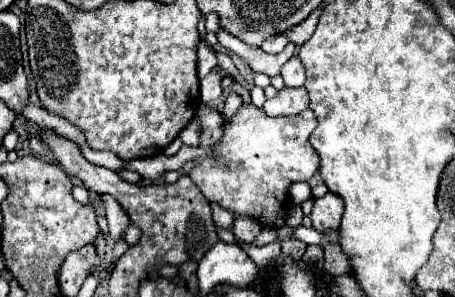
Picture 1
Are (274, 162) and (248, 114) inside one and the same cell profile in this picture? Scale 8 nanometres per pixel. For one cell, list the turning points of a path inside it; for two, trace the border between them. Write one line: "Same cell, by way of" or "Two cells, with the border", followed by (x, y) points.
Same cell, by way of (273, 159)

